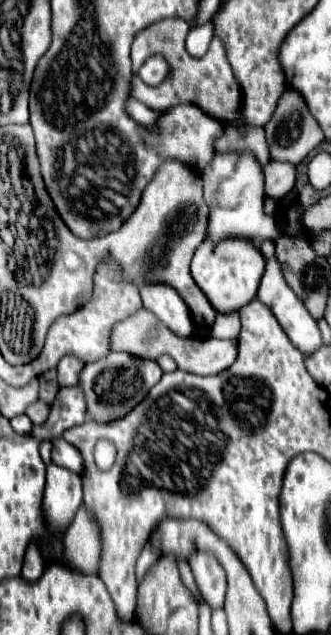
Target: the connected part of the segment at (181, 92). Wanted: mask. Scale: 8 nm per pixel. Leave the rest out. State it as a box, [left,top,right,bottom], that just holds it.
[131,19,246,125]

